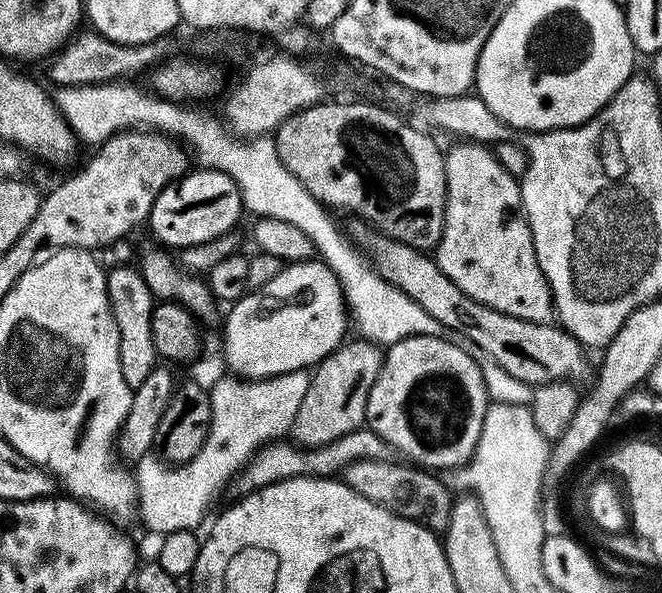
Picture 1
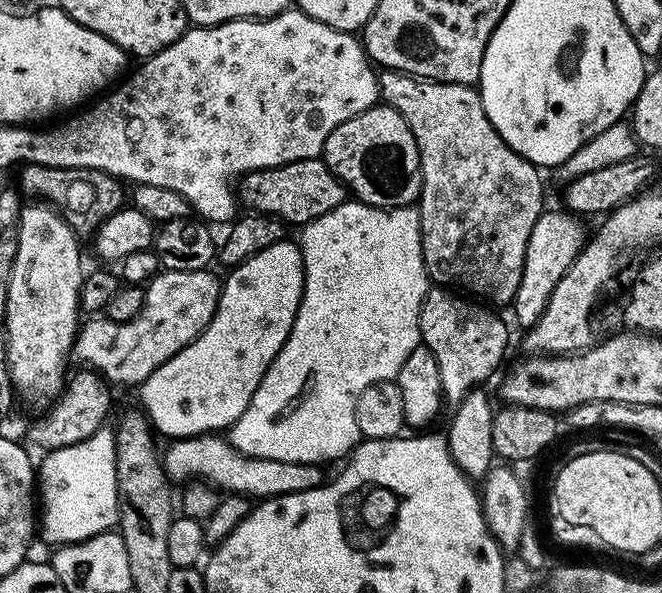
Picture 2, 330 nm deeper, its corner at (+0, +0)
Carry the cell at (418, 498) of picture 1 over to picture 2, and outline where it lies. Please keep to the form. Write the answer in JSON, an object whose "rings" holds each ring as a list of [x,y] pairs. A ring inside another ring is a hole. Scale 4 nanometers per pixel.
{"rings":[[[205,434],[203,436],[186,436],[176,438],[171,441],[172,444],[162,452],[164,462],[164,472],[169,481],[188,482],[195,478],[197,481],[212,485],[213,488],[221,493],[236,493],[240,496],[249,498],[271,498],[273,496],[285,496],[286,494],[298,494],[306,490],[314,490],[325,483],[324,468],[319,464],[303,464],[302,462],[278,462],[274,458],[254,458],[253,456],[244,456],[227,439],[224,440],[220,434]]]}

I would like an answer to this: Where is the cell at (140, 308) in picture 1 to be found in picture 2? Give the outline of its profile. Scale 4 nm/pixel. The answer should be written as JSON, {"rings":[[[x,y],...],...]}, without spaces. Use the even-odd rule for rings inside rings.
{"rings":[[[81,367],[67,377],[66,383],[59,396],[55,397],[52,409],[45,414],[44,420],[36,420],[28,432],[28,440],[38,447],[44,448],[45,453],[53,452],[62,446],[74,446],[98,429],[109,423],[108,415],[112,412],[112,392],[107,380],[93,372],[90,368]]]}

